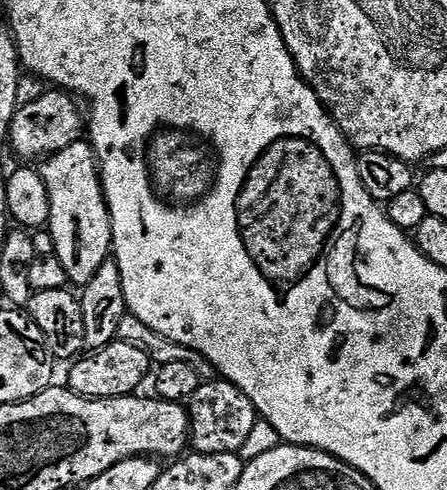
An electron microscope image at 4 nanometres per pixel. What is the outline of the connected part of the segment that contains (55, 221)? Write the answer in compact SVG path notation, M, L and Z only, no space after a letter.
M80 138L63 148L52 151L51 156L37 171L49 190L49 222L47 228L55 243L54 256L64 267L72 285L87 284L113 252L111 238L111 211L103 193L103 177L99 171L99 158L86 139Z

